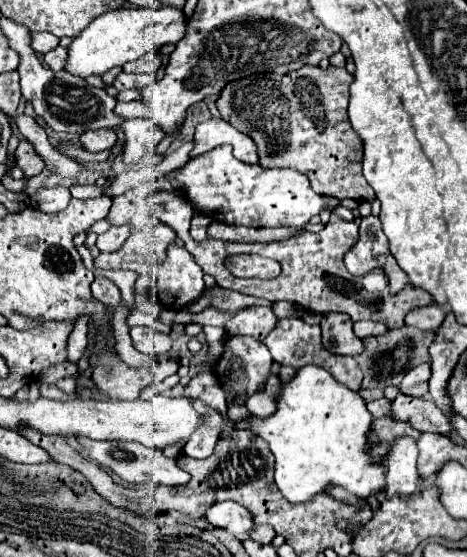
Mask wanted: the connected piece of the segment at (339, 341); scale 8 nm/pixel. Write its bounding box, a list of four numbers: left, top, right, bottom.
[320,314,362,356]

